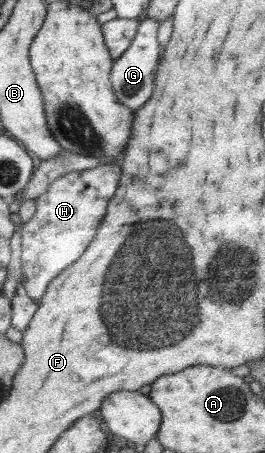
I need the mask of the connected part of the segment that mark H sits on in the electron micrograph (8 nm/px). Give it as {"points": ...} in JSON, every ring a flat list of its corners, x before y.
{"points":[[120,163,102,164,90,170,70,172,55,179,48,191,36,199,36,212,31,219,19,227,21,234,21,261,22,261,22,285,27,294,36,301,45,297,49,285,65,269,76,263,94,238,98,228,101,227,109,212,111,199,117,194,118,186,121,185,123,169]]}

